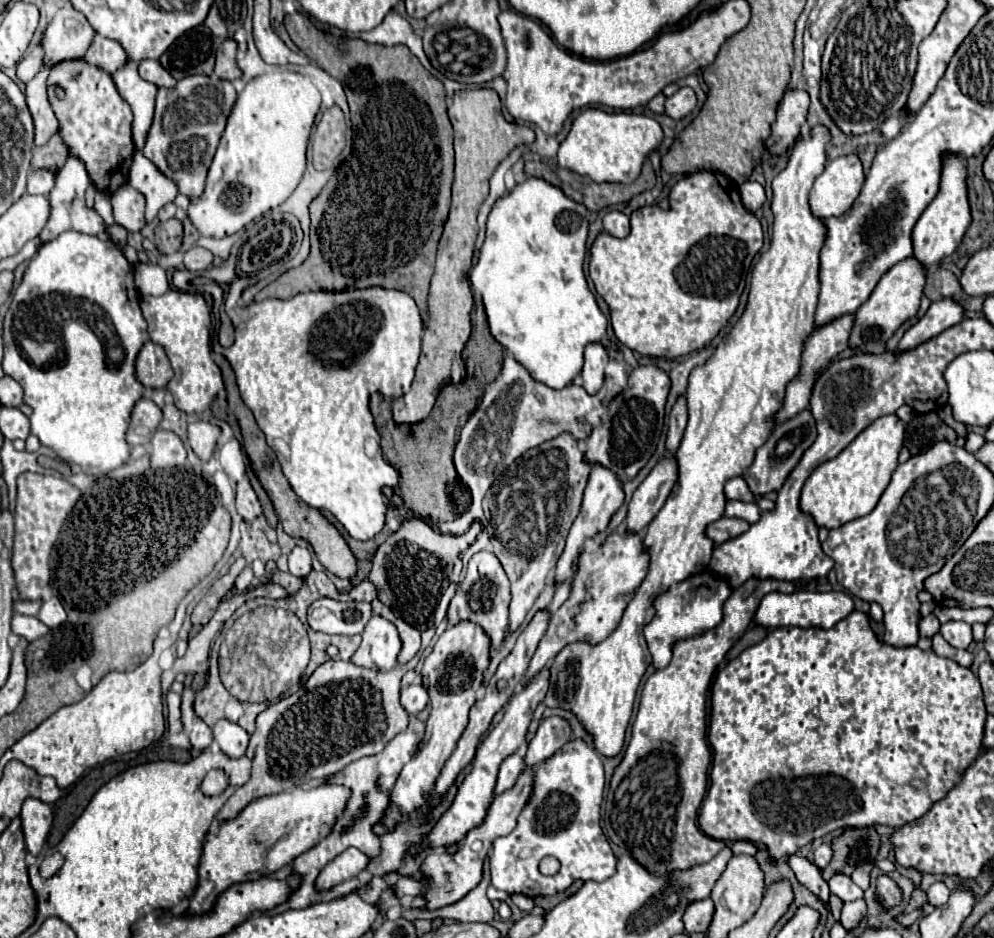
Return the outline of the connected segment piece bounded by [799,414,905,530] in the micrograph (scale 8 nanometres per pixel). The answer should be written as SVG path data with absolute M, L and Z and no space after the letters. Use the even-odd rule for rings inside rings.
M883 416L865 428L837 458L823 462L807 478L799 508L809 514L819 528L839 528L855 518L867 516L881 498L889 476L897 466L897 456L903 446L905 426L897 416Z

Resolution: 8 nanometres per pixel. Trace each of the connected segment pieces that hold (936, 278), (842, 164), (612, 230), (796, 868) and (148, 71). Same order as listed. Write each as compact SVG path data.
M943 268L927 270L925 296L929 300L941 300L941 298L953 298L959 302L963 300L963 292L961 292L957 276L949 270L943 270Z
M857 154L829 160L823 174L817 176L809 194L811 214L819 220L843 216L859 196L863 178L865 174Z
M607 212L603 218L603 226L605 232L623 238L629 234L629 216L625 216L623 212Z
M793 854L793 856L789 856L789 866L791 866L791 870L795 872L795 876L797 876L797 880L809 890L809 892L813 892L813 894L817 894L821 900L829 900L829 886L827 886L827 882L823 880L823 876L821 876L821 868L813 862L813 860L809 860L809 858L805 858L805 856L797 856L797 854Z
M143 60L139 64L139 76L153 82L155 86L165 86L165 88L173 88L173 84L177 82L163 66L159 60Z

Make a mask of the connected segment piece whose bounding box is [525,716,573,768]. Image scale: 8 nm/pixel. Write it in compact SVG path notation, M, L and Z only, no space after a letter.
M549 716L545 718L539 728L535 738L529 742L529 750L525 754L525 764L527 768L535 768L541 762L545 762L557 748L561 748L565 742L571 740L571 724L561 718L561 716Z

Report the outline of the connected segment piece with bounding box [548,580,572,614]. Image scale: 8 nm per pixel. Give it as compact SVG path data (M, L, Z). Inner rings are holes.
M570 580L564 582L560 587L556 590L553 600L551 604L548 606L548 610L551 614L554 614L561 605L567 600L570 591L571 591L572 581Z

